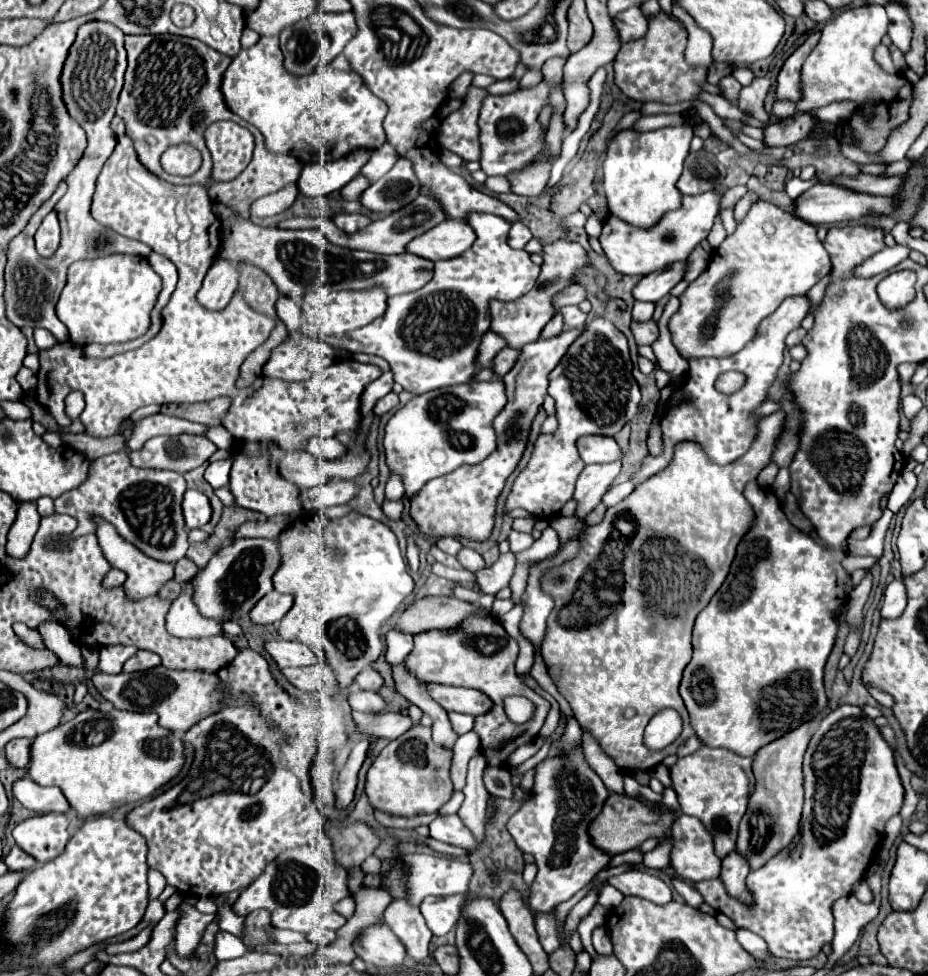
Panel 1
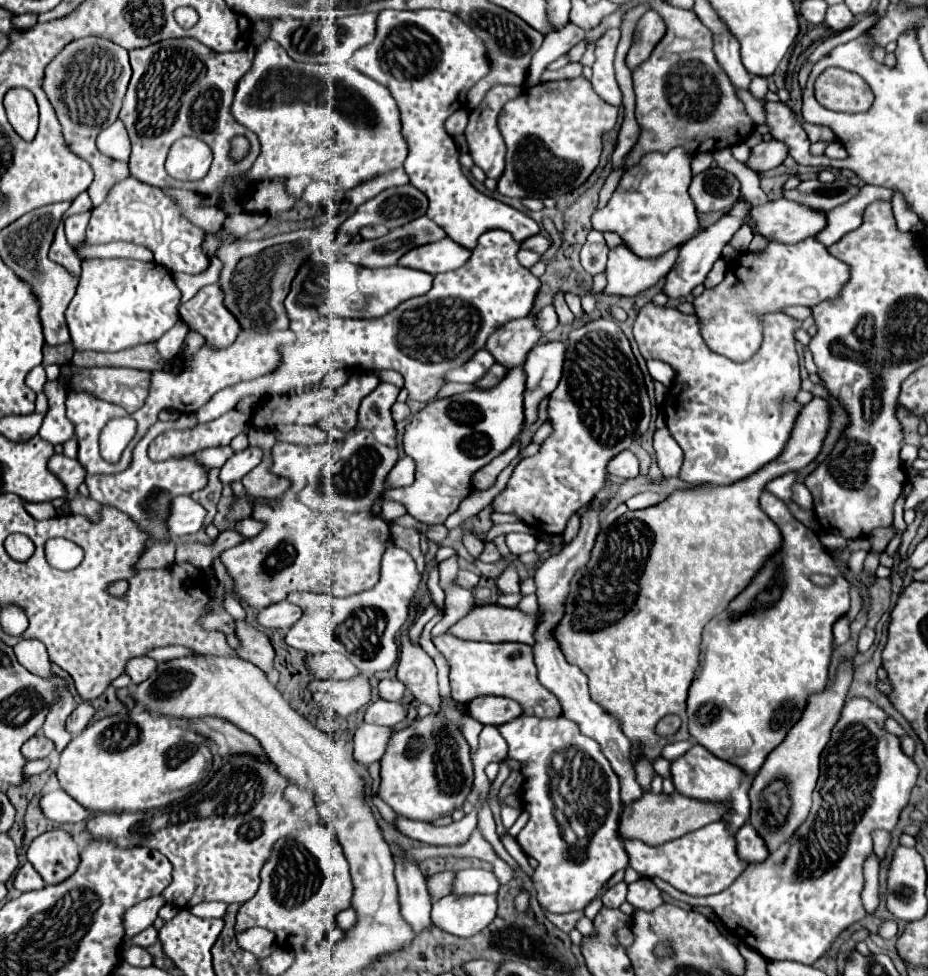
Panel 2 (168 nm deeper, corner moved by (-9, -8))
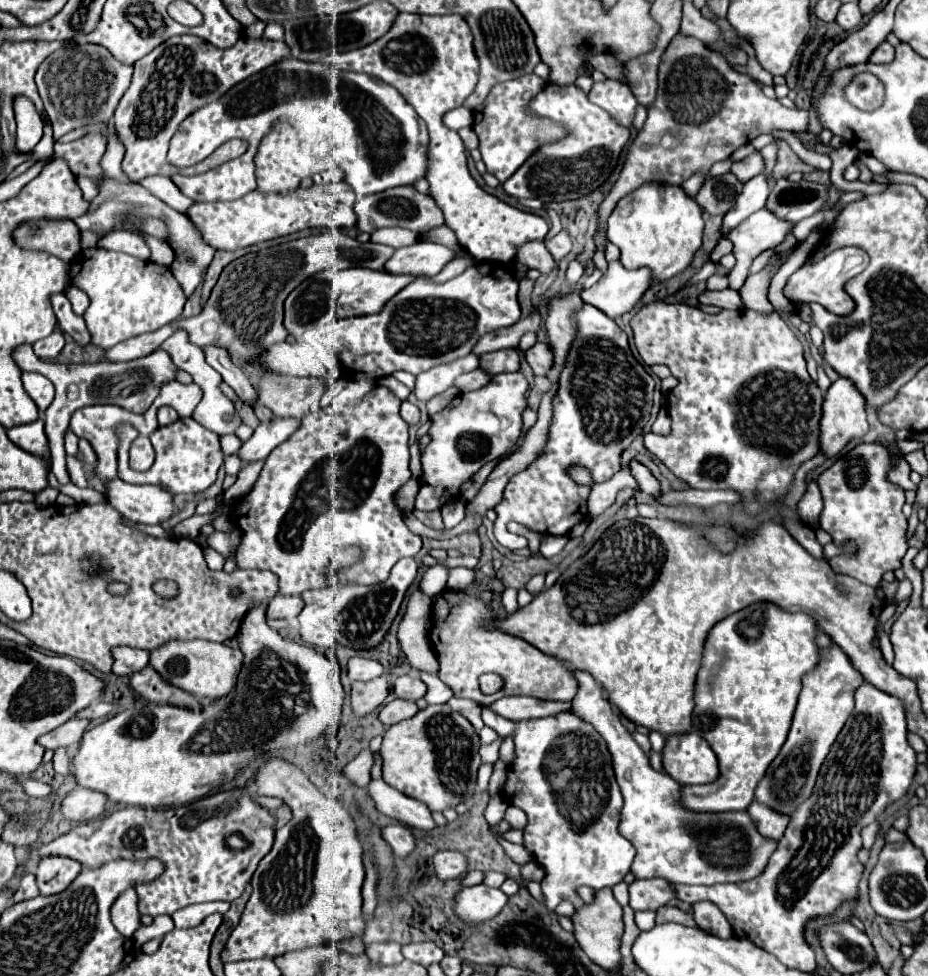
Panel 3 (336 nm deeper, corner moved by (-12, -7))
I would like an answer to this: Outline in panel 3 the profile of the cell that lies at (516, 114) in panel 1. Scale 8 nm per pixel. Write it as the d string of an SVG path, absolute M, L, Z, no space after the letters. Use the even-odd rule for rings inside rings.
M546 83L540 95L532 99L530 111L534 111L538 117L548 117L554 123L562 125L566 129L566 137L554 143L546 143L538 151L534 151L524 161L524 165L502 183L508 195L516 199L538 197L542 203L568 201L592 193L608 179L608 175L616 167L622 147L630 137L630 131L626 127L620 127L616 119L608 115L608 111L596 107L588 99L586 91L582 91L574 83L572 85Z

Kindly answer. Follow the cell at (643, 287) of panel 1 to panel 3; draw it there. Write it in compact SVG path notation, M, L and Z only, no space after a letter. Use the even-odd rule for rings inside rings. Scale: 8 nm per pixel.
M760 173L754 179L746 181L744 183L744 191L740 193L736 205L722 219L722 227L720 227L718 239L726 239L728 231L732 231L732 227L738 227L748 215L752 215L754 211L762 209L766 205L768 193L770 193L770 183L768 183L764 173Z

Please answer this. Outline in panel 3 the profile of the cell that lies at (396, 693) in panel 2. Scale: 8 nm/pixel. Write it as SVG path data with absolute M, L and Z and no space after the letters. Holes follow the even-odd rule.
M402 675L394 681L394 693L398 699L408 699L408 701L416 701L420 697L424 697L426 693L426 685L420 681L418 675Z

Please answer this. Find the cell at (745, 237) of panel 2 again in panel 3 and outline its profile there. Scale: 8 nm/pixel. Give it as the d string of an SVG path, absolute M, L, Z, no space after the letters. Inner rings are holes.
M722 239L722 241L716 245L716 249L712 251L712 257L710 257L710 259L716 263L716 261L720 261L720 257L722 257L722 255L732 253L732 249L734 249L732 241L730 241L730 239Z

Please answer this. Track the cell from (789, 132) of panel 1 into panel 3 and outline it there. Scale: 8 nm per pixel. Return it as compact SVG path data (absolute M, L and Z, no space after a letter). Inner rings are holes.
M754 151L750 157L734 163L734 165L732 165L732 173L734 173L742 183L746 183L748 179L760 175L760 173L764 171L764 167L766 167L766 165L764 165L762 155L760 155L758 151Z

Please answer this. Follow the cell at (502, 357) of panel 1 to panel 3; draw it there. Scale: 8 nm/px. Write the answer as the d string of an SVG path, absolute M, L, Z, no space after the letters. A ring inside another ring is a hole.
M476 369L476 371L472 371L472 373L466 373L466 375L462 375L462 377L458 377L456 379L456 387L462 391L462 393L466 393L466 391L476 391L476 389L480 389L480 387L484 387L484 385L488 385L492 381L492 375L488 373L488 371L484 371L484 369Z

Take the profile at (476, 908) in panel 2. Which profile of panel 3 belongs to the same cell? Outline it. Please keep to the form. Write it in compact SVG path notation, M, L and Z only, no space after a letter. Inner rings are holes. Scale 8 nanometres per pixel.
M486 885L464 887L456 893L454 915L458 919L464 919L468 925L480 925L488 919L494 919L506 901L508 897L500 889L490 889Z

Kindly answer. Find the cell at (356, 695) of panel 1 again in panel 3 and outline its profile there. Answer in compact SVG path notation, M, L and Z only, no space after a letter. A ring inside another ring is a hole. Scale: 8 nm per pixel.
M394 699L388 705L382 707L382 711L378 713L378 719L386 725L392 727L394 723L400 723L404 719L410 719L418 713L418 705L414 701L404 701L404 699Z

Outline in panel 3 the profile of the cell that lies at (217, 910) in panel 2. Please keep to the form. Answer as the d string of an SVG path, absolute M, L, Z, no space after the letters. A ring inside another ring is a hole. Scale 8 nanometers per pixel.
M224 901L196 903L192 907L182 907L180 911L176 911L172 915L172 919L174 919L174 925L178 929L188 929L188 927L196 927L208 915L212 915L212 913L226 913L228 909L230 909L230 903L224 903Z

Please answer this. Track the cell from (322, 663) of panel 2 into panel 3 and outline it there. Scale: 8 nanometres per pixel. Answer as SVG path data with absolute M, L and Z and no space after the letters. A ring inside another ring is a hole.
M352 657L348 661L348 677L350 681L370 681L384 675L384 667L378 661L364 659L364 657Z

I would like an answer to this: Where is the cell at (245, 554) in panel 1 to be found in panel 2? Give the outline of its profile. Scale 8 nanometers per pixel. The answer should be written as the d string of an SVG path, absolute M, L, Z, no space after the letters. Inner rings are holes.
M379 384L375 388L373 394L365 396L365 400L361 402L361 414L359 414L359 422L357 426L345 434L343 440L335 440L335 438L329 438L325 444L317 444L317 446L297 446L297 444L289 444L289 442L275 442L273 450L271 450L271 474L279 476L279 478L285 478L291 482L291 486L277 498L277 504L275 506L269 506L269 504L255 504L253 506L253 514L251 518L259 520L259 522L265 522L265 528L255 536L255 538L249 538L229 550L225 550L221 554L221 560L227 568L227 574L233 578L235 582L235 592L245 598L249 602L249 606L261 610L269 604L275 604L275 602L281 602L287 598L287 594L291 592L327 592L327 594L333 594L333 596L351 596L351 594L357 594L357 592L363 592L363 590L369 590L373 588L377 582L379 582L379 570L381 570L381 556L385 554L387 546L393 544L393 532L389 528L389 524L385 524L383 520L379 520L373 512L373 504L383 496L383 492L387 490L387 474L391 472L391 468L395 466L395 462L399 460L399 450L397 450L397 430L395 430L395 422L391 418L391 406L393 402L397 400L397 394L399 394L399 388L393 386L393 384Z

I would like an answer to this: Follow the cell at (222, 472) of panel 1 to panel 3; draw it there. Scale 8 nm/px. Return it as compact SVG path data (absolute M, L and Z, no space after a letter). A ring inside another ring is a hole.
M272 419L268 423L260 423L254 431L254 435L240 447L238 457L244 463L254 463L254 461L264 461L274 447L278 447L282 441L286 441L300 421L296 419Z

